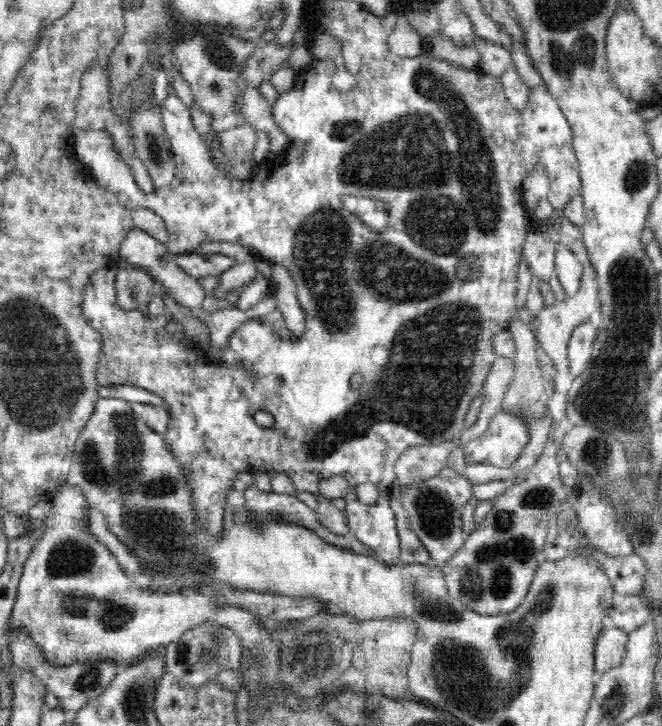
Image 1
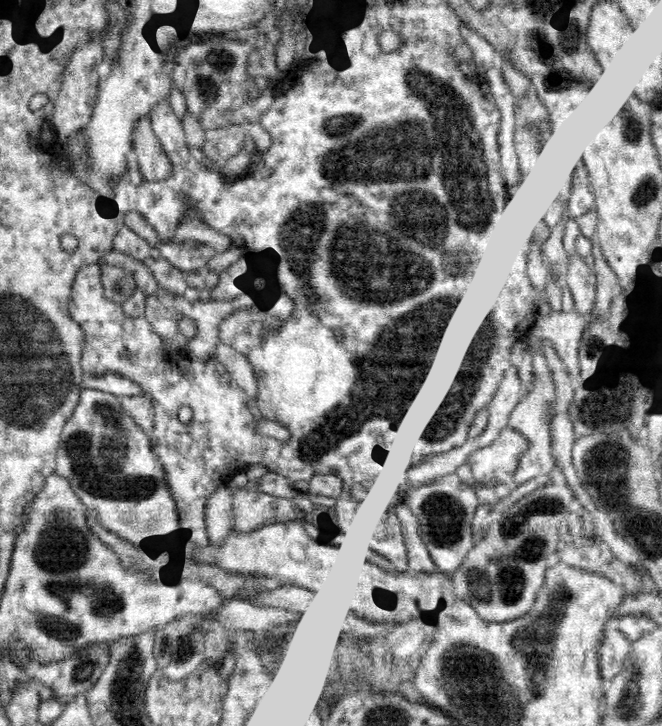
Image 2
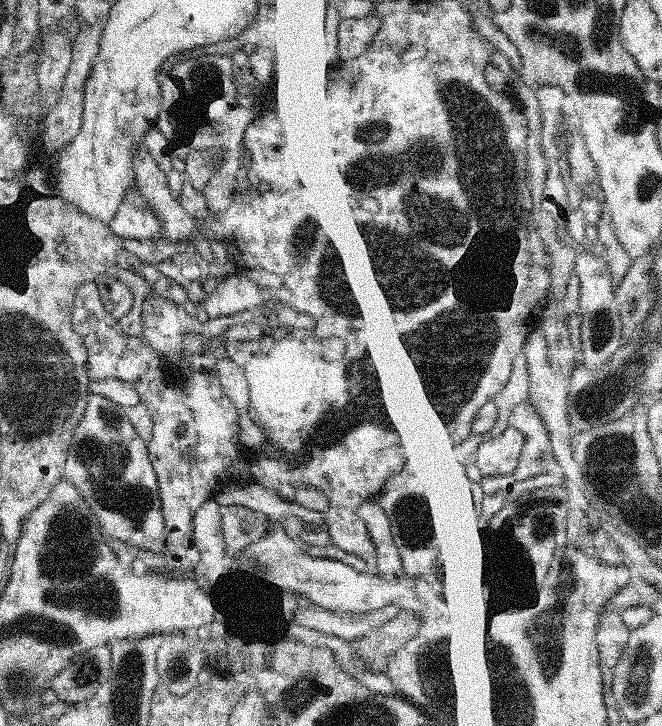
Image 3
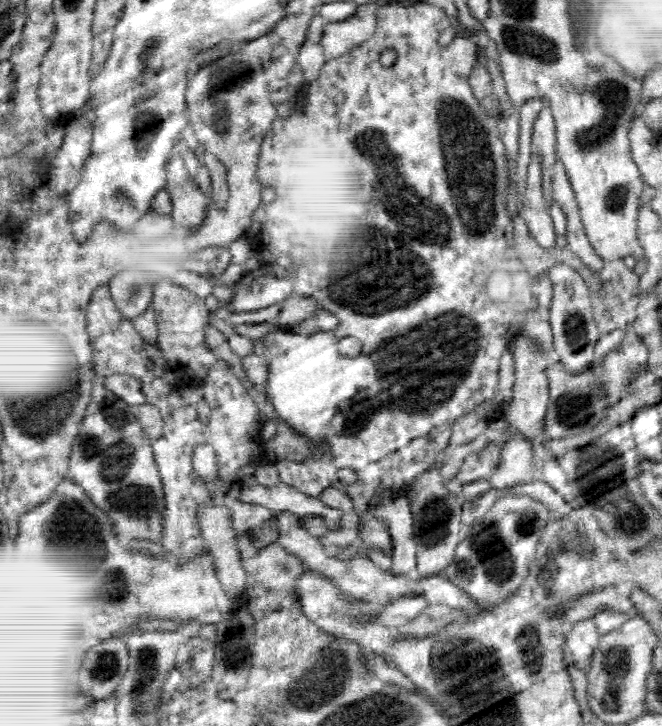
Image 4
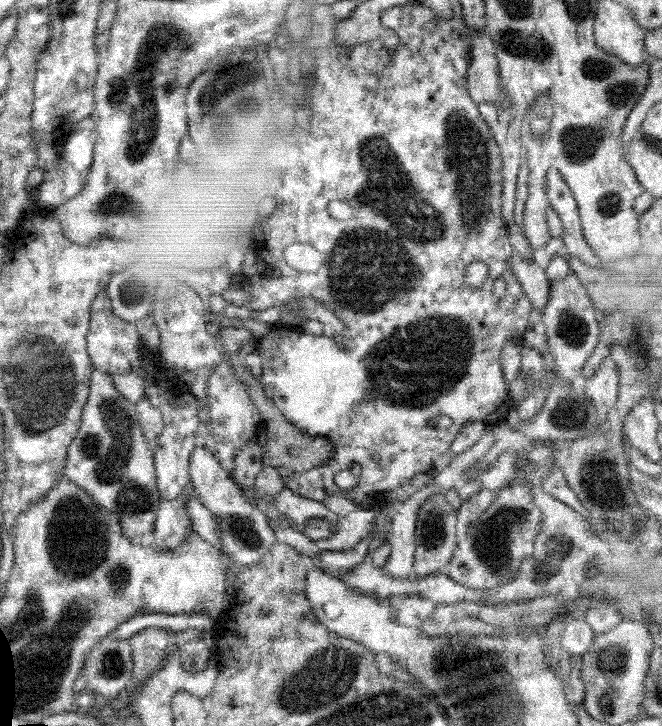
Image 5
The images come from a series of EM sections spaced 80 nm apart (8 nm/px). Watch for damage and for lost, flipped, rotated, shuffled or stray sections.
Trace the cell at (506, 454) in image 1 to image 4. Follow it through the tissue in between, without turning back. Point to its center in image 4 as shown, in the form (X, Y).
(479, 466)

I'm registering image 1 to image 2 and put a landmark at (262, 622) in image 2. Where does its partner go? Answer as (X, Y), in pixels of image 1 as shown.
(281, 633)

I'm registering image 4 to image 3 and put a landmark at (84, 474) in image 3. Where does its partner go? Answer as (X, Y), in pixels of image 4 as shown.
(87, 473)

